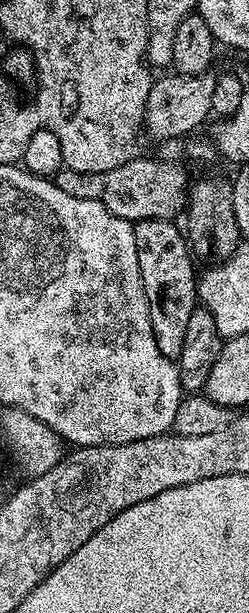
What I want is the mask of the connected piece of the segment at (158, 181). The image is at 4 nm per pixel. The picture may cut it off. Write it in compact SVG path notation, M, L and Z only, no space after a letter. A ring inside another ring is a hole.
M137 158L114 170L101 172L79 172L63 167L56 173L54 183L62 190L66 190L66 194L74 194L74 198L102 202L102 206L106 206L110 214L123 220L175 221L185 211L190 176L168 160Z

